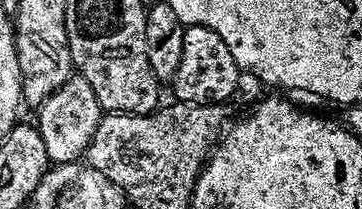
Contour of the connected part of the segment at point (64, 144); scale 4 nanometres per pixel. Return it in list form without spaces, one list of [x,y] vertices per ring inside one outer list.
[[[71,77],[59,91],[49,95],[37,111],[36,126],[40,137],[44,137],[44,149],[48,149],[48,157],[54,165],[81,160],[85,156],[96,133],[96,125],[104,114],[96,93],[92,93],[92,85],[81,77]]]

